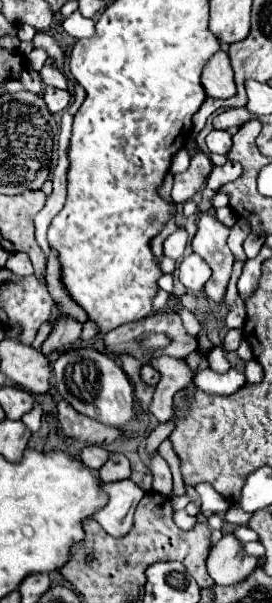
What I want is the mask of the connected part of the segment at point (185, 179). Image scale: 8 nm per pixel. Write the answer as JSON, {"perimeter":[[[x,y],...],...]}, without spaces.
{"perimeter":[[[189,138],[185,146],[187,146],[187,148],[193,148],[195,154],[191,156],[191,164],[189,164],[187,172],[175,176],[173,190],[171,190],[171,198],[173,198],[177,204],[183,204],[183,202],[191,200],[193,194],[205,184],[207,176],[209,176],[211,170],[213,170],[211,158],[201,150],[201,146],[199,146],[193,138]]]}

